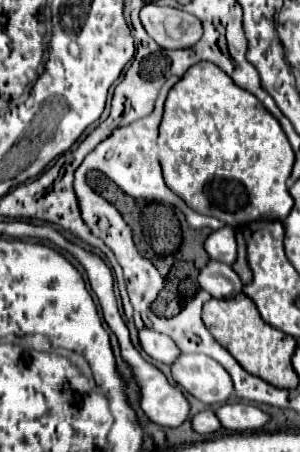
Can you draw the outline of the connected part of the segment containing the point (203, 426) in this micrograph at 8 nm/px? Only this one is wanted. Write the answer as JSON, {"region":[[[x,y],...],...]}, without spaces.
{"region":[[[203,410],[193,418],[193,428],[199,434],[213,434],[213,432],[217,432],[221,428],[221,424],[219,424],[219,418],[215,416],[215,412]]]}

